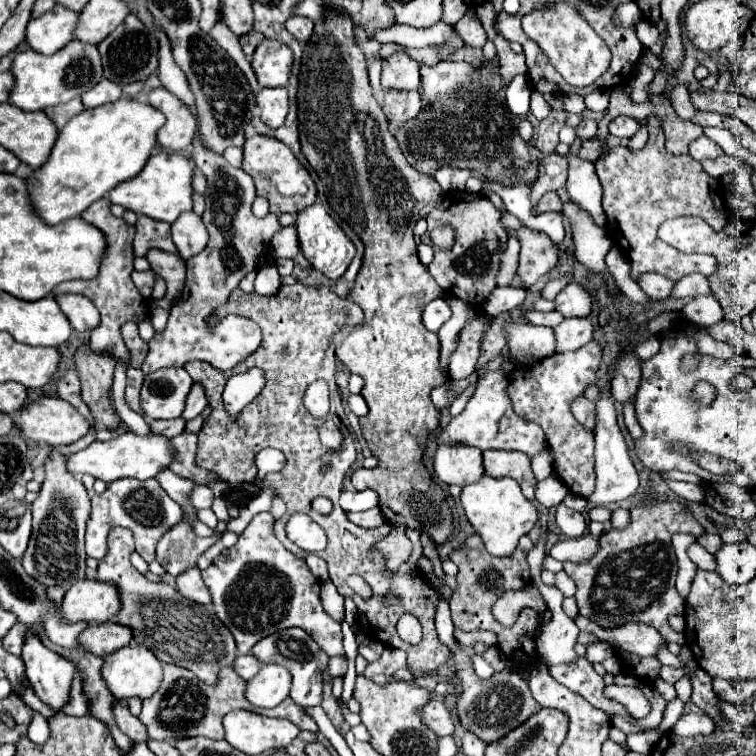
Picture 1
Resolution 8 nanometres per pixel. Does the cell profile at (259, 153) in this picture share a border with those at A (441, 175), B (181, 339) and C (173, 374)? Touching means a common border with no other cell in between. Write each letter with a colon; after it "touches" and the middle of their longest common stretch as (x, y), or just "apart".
A: apart
B: touches (251, 179)
C: apart

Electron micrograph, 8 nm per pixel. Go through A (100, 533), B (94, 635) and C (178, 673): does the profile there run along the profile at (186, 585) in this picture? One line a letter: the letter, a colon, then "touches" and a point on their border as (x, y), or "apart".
A: apart
B: apart
C: apart

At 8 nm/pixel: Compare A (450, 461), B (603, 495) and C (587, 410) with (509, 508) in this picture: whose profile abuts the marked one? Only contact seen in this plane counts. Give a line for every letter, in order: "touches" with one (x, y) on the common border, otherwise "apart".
A: touches (474, 482)
B: apart
C: apart

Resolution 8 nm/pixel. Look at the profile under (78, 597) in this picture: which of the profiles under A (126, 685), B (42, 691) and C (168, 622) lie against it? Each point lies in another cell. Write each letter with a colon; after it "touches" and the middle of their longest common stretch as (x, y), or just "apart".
A: apart
B: apart
C: touches (118, 594)

